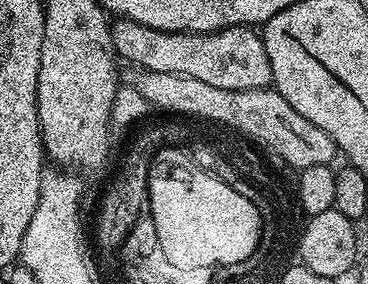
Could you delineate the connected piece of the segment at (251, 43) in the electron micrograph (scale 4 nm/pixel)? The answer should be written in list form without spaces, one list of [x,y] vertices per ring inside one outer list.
[[[117,18],[112,23],[112,40],[117,56],[137,63],[137,68],[158,73],[174,73],[206,81],[206,85],[218,85],[218,89],[258,89],[272,87],[270,57],[266,57],[266,45],[259,30],[251,26],[227,27],[221,31],[207,31],[205,35],[193,35],[191,31],[159,31],[138,25],[129,19]]]

